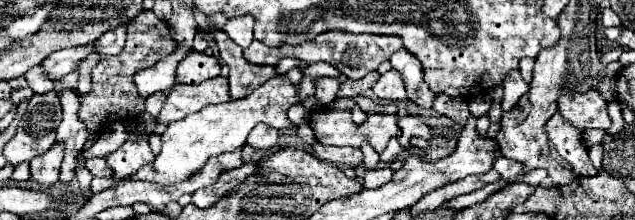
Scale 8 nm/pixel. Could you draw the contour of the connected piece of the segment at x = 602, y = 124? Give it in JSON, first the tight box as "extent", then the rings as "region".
{"extent":[558,89,610,131],"region":[[[590,89],[582,95],[562,95],[558,99],[558,111],[566,123],[576,127],[578,131],[596,127],[608,129],[610,117],[606,113],[608,101],[600,95],[600,91]]]}

